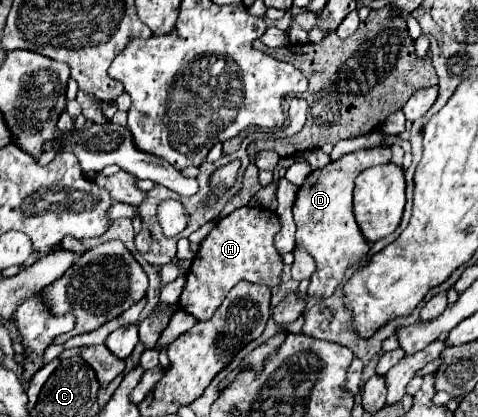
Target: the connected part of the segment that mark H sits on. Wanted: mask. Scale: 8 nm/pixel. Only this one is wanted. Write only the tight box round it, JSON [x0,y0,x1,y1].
[180,206,282,320]

